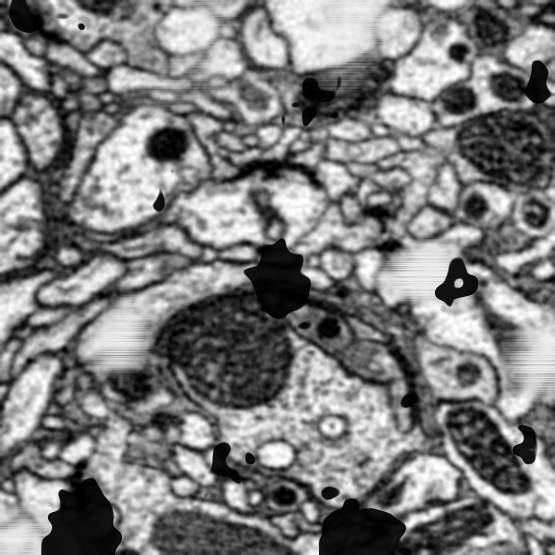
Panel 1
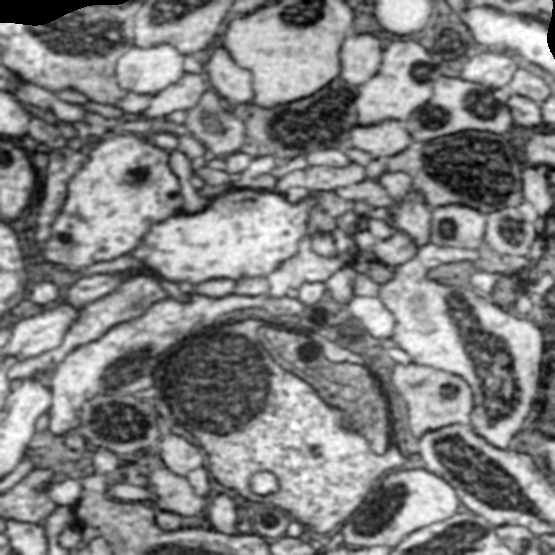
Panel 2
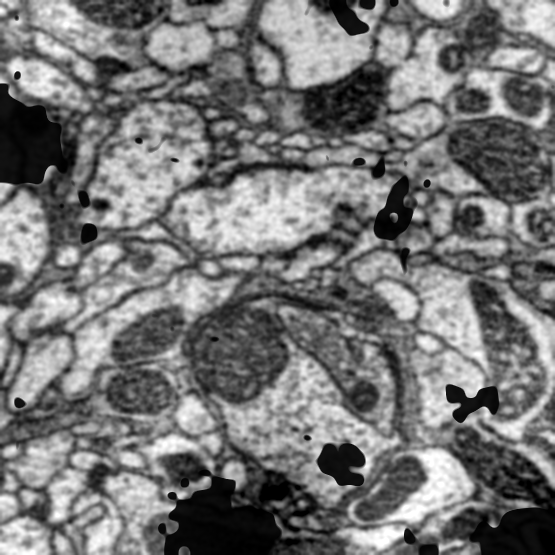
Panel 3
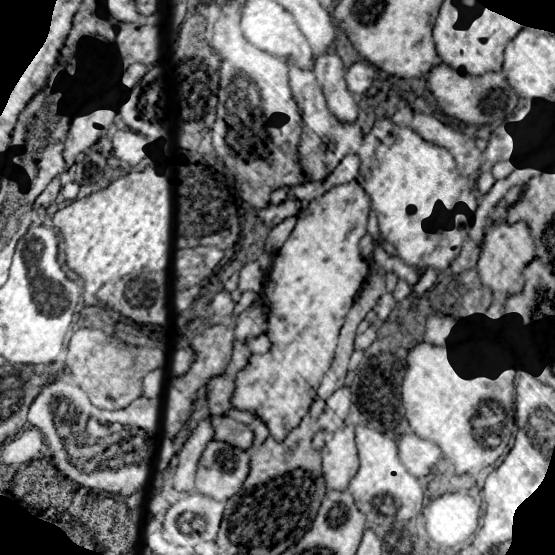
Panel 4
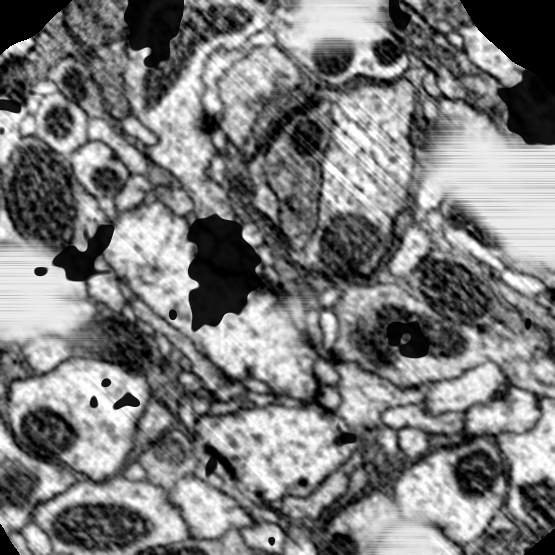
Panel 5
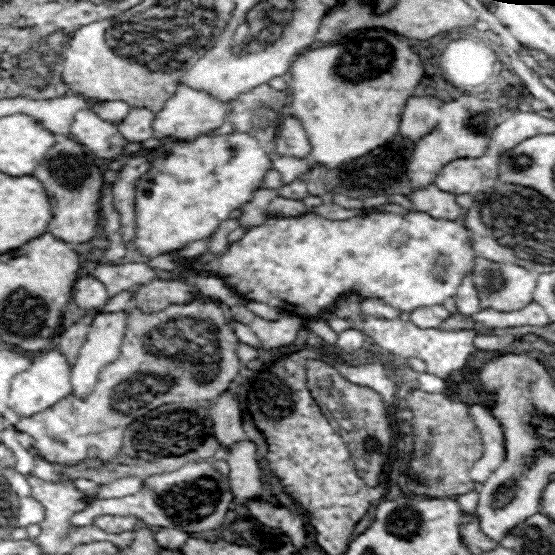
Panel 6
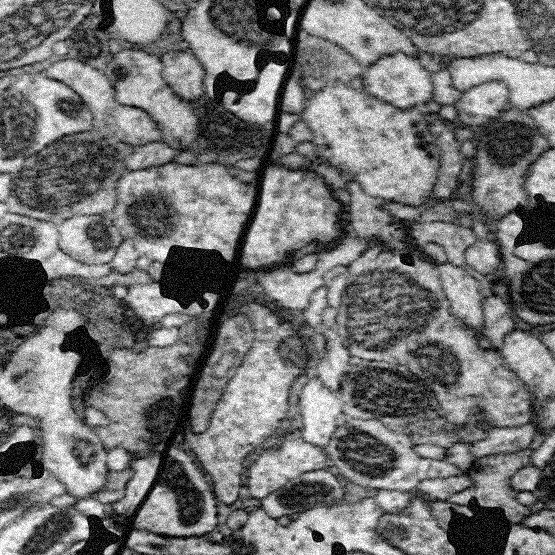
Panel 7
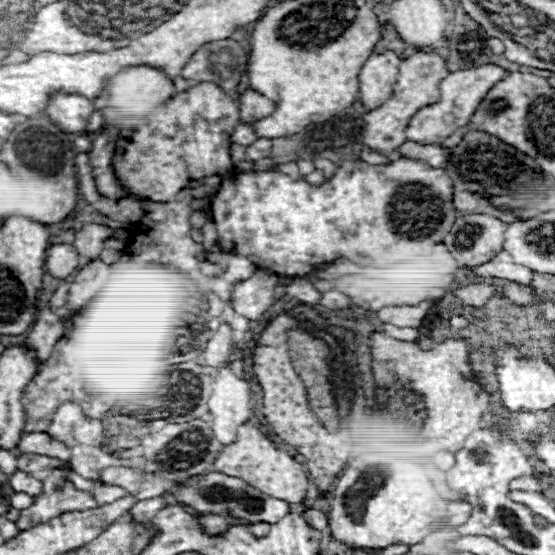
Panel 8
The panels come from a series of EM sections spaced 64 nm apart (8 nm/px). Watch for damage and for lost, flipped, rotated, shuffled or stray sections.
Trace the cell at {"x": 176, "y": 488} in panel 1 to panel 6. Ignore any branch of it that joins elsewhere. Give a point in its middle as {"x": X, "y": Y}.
{"x": 168, "y": 540}

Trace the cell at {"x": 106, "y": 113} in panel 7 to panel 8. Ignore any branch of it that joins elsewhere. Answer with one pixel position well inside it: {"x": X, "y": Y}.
{"x": 461, "y": 92}

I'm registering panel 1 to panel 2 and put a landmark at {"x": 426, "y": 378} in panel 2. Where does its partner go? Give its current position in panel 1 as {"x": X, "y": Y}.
{"x": 445, "y": 360}

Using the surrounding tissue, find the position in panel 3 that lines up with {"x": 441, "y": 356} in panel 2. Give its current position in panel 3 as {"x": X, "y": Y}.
{"x": 461, "y": 339}

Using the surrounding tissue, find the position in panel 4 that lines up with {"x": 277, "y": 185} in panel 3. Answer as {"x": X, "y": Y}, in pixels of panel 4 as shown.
{"x": 338, "y": 299}

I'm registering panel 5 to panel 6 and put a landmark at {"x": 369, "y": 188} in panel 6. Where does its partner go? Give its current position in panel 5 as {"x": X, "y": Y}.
{"x": 137, "y": 332}

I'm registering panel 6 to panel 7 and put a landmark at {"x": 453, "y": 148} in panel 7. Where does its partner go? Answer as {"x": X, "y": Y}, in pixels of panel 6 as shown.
{"x": 125, "y": 186}

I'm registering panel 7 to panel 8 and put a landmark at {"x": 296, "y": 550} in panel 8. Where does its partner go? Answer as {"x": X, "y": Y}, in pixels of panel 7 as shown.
{"x": 253, "y": 548}

